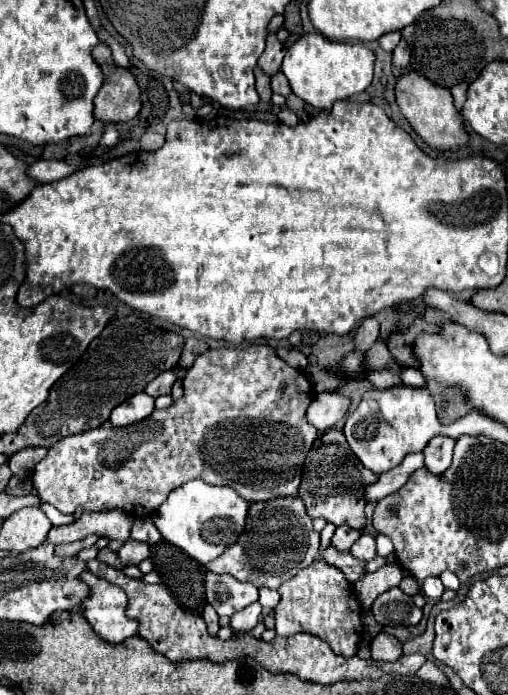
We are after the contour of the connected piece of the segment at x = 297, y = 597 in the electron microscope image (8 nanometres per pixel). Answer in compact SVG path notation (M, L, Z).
M315 559L311 567L305 567L279 587L281 601L275 607L275 621L277 621L277 635L293 635L299 631L311 631L325 639L329 647L341 657L353 657L361 643L361 605L353 591L353 585L347 581L343 571L325 563L323 559Z

